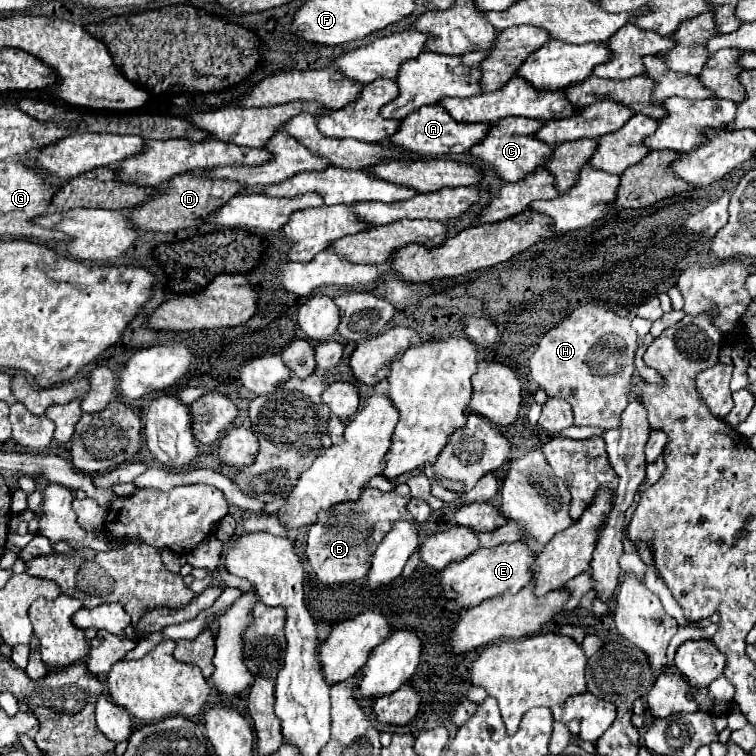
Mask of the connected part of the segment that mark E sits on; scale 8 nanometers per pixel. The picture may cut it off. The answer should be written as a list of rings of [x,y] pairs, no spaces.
[[[523,541],[505,543],[497,549],[477,549],[463,561],[453,561],[439,575],[439,585],[443,597],[449,601],[457,601],[461,607],[475,607],[481,601],[499,597],[503,593],[517,593],[525,585],[531,583],[531,563],[535,555]]]

